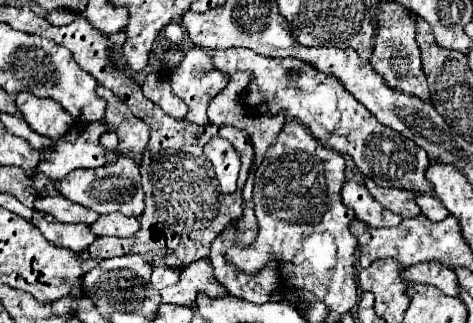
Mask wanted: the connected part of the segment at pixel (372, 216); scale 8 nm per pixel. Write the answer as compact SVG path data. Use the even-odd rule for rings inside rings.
M352 180L346 182L342 188L342 200L348 208L352 208L356 212L356 218L366 222L368 226L384 228L384 226L398 226L398 222L402 222L402 218L398 214L380 206L380 202L376 202L370 196L370 192L364 184L358 184Z

